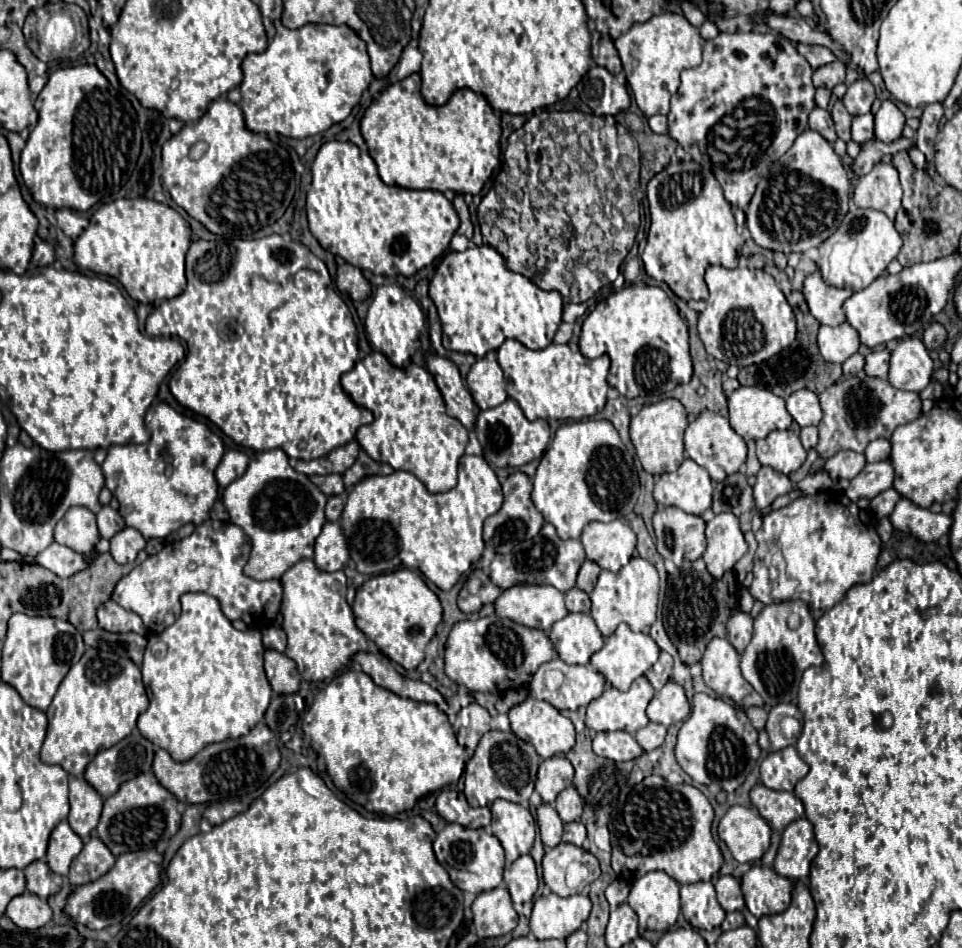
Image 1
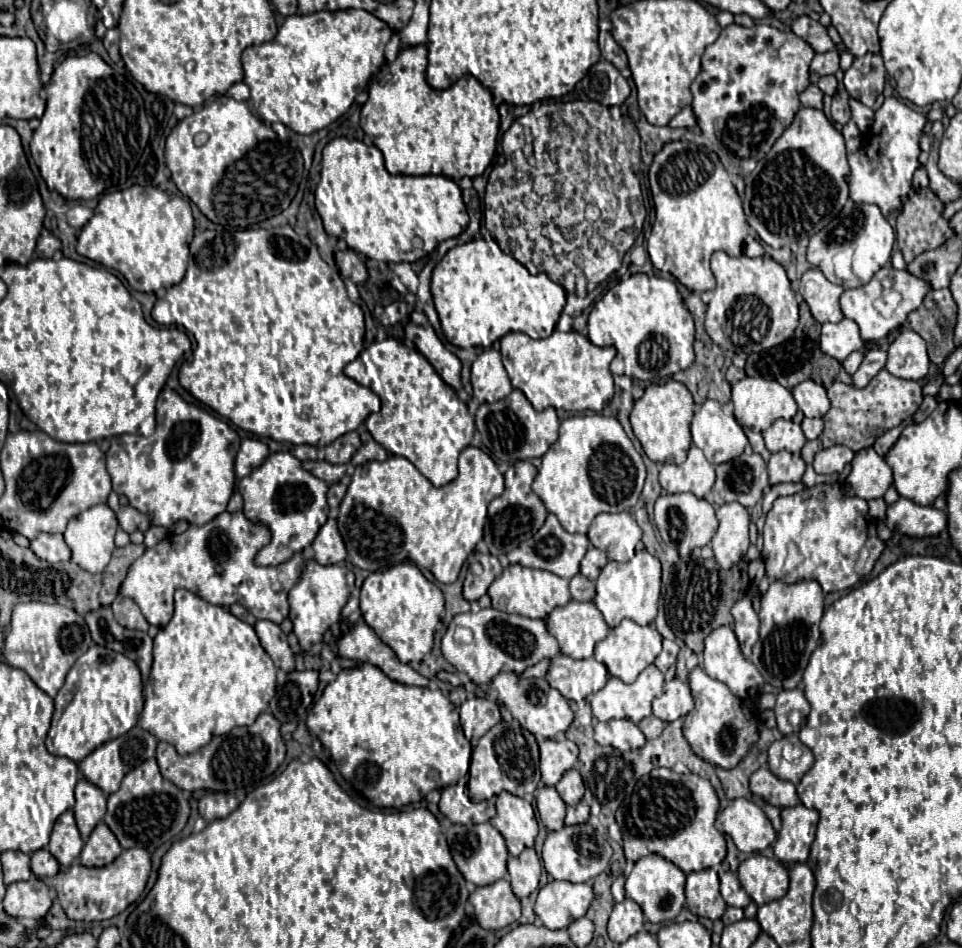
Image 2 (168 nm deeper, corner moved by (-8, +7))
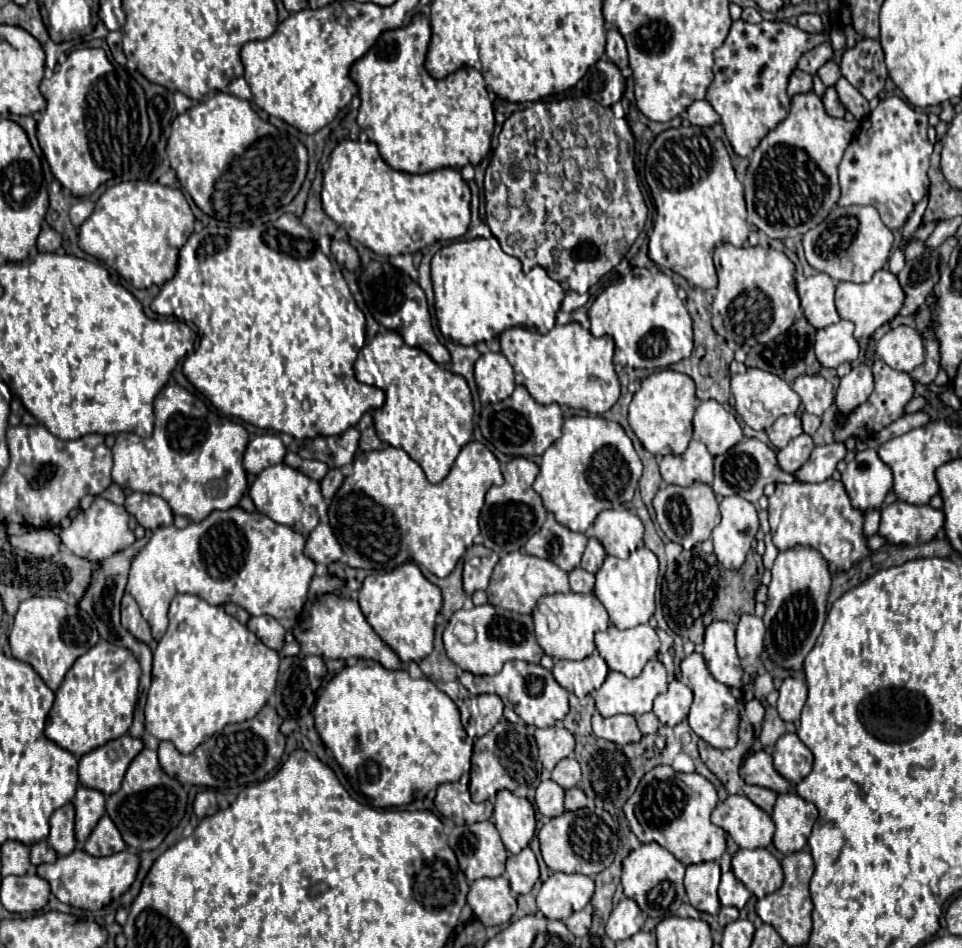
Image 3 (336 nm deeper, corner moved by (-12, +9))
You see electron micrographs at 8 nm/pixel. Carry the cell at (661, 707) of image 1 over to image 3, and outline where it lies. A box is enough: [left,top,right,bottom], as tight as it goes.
[653,678,693,726]

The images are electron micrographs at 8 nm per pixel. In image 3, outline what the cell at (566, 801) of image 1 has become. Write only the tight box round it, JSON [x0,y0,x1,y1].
[551,758,581,790]

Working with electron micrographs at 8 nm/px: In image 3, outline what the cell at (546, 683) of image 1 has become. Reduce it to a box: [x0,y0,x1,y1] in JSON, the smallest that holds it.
[553,654,607,698]

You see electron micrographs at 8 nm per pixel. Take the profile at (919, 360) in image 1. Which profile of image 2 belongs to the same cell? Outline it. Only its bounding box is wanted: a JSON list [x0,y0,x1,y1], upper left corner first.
[885,330,929,380]

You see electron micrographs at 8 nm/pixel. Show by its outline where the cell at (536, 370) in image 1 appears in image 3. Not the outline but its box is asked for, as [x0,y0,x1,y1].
[501,322,619,414]

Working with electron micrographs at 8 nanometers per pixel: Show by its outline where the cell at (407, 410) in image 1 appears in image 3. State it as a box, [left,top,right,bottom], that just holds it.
[355,330,473,482]

